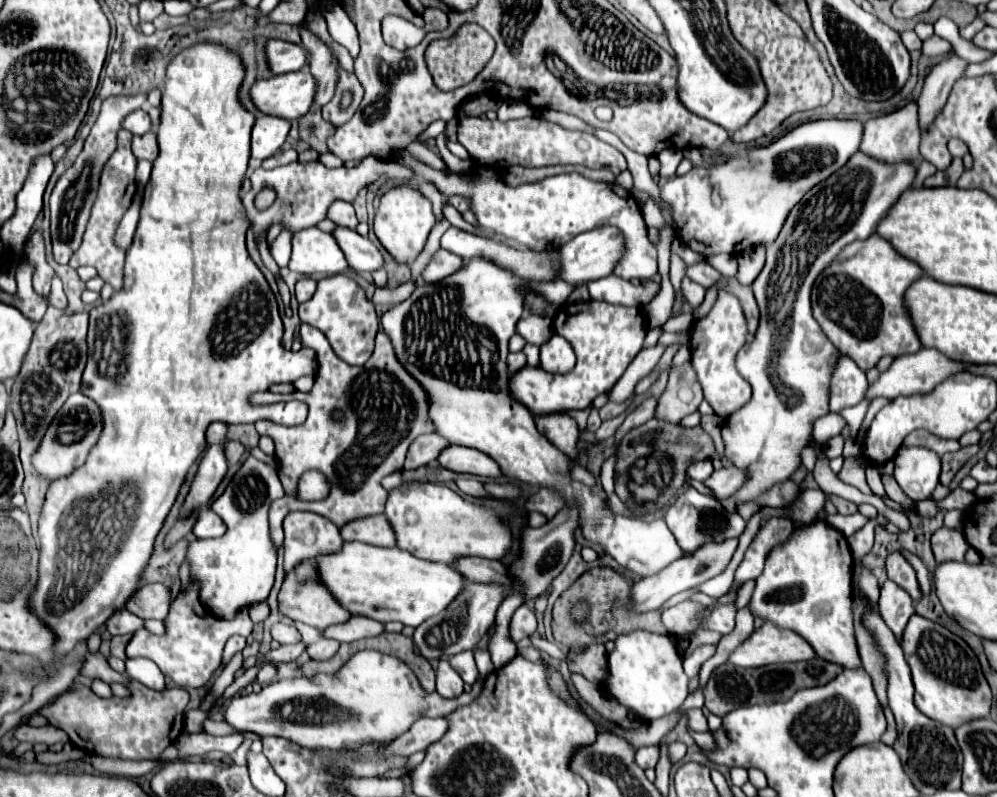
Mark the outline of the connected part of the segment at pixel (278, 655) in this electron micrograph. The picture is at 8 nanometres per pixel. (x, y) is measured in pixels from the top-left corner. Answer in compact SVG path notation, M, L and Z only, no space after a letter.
M298 642L298 644L292 644L292 646L280 646L278 650L270 650L264 660L274 660L274 662L294 662L298 660L298 656L302 654L302 650L306 648L306 644Z

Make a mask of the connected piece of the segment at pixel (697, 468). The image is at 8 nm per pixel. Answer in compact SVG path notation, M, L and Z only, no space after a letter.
M700 460L700 462L692 462L692 466L688 466L688 478L690 480L700 480L704 482L706 478L710 478L714 472L712 468L712 462L710 460Z

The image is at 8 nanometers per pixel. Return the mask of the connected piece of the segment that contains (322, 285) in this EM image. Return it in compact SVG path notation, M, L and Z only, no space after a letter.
M336 274L322 278L318 282L316 294L308 302L300 304L300 320L318 328L328 338L336 356L344 362L364 366L364 362L372 356L374 338L378 332L378 316L374 312L374 304L366 298L358 282L350 276Z

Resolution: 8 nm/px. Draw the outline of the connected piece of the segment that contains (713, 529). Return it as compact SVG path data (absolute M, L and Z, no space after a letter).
M690 488L682 496L678 496L678 500L668 506L664 520L670 528L670 532L676 536L680 548L688 554L696 552L700 546L710 544L710 542L724 542L728 538L738 538L746 526L746 520L742 520L740 514L728 512L724 506L720 506L720 500L704 496L694 488Z

